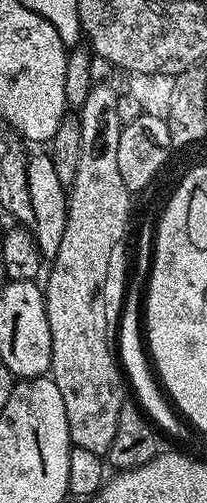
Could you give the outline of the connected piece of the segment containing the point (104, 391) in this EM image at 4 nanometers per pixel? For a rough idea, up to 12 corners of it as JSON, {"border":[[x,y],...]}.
{"border":[[92,84],[45,284],[74,447],[105,455],[129,382],[133,195],[119,93]]}

